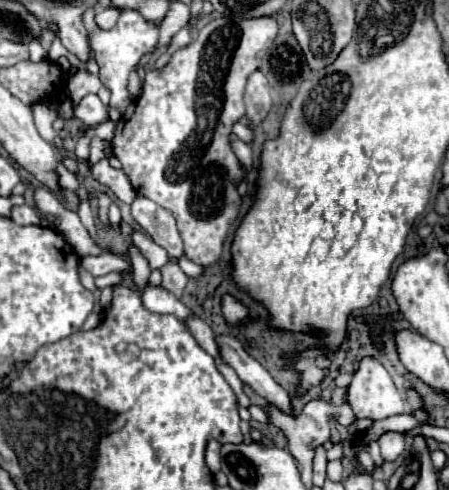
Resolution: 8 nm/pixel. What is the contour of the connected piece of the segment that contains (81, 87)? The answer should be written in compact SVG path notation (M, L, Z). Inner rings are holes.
M79 68L75 74L71 74L67 78L67 88L69 88L69 96L73 102L79 102L83 96L97 92L101 88L101 82L95 74Z

